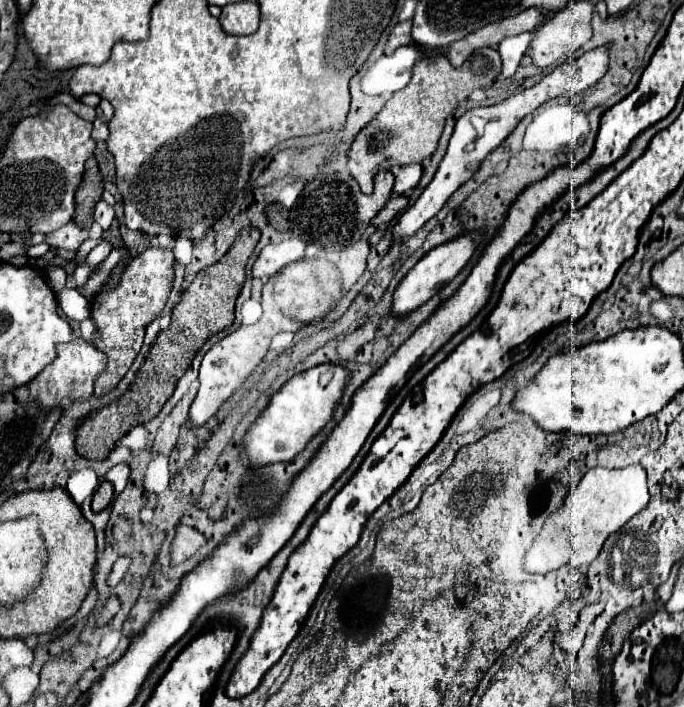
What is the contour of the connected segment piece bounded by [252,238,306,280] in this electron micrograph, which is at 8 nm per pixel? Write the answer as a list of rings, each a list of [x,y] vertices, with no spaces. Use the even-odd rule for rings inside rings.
[[[288,238],[280,244],[266,246],[252,266],[254,278],[266,280],[266,278],[278,274],[286,264],[304,258],[304,248],[306,248],[306,244],[300,238]]]

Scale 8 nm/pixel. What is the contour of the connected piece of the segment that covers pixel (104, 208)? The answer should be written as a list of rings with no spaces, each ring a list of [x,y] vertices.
[[[100,200],[100,202],[96,204],[96,210],[94,210],[94,220],[96,220],[104,230],[108,230],[110,224],[112,224],[112,220],[114,220],[114,208],[112,208],[108,202]]]

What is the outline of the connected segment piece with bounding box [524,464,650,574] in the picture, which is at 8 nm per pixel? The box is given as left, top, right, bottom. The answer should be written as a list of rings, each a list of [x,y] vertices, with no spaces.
[[[640,464],[618,470],[588,470],[580,484],[568,492],[564,504],[546,518],[540,534],[524,556],[524,570],[530,574],[548,574],[568,562],[590,564],[598,556],[604,540],[638,514],[648,500],[646,470]]]

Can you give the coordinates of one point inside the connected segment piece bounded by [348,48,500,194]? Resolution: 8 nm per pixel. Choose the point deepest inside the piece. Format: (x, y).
(407, 130)

